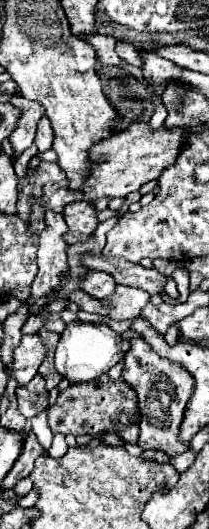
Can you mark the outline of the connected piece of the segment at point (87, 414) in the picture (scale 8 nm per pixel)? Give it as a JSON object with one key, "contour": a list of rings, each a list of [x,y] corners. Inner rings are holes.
{"contour":[[[101,376],[95,382],[69,386],[49,408],[49,426],[53,432],[73,436],[97,436],[101,432],[115,432],[125,444],[137,444],[139,438],[139,408],[135,392],[119,380]]]}

